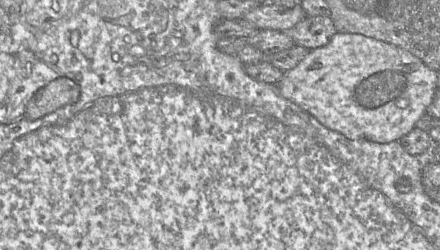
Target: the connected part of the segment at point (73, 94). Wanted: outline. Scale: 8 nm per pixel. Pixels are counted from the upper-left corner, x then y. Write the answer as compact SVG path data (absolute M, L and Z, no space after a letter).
M58 77L31 96L25 108L25 117L40 119L61 107L76 103L79 97L80 87L77 82L67 77Z

